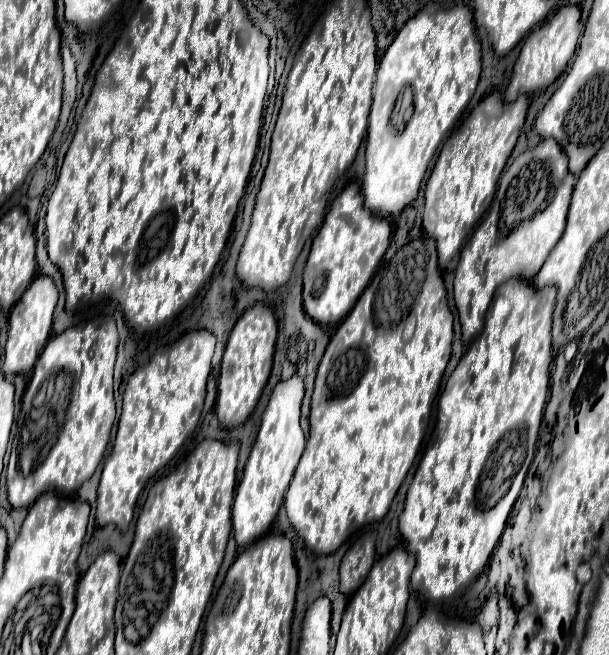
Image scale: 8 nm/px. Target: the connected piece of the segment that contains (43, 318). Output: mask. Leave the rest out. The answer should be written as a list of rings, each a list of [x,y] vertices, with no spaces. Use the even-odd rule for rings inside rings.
[[[38,276],[30,284],[28,292],[20,298],[20,302],[14,306],[10,320],[8,320],[8,342],[6,342],[6,352],[4,352],[4,364],[2,370],[6,374],[26,374],[34,368],[40,352],[44,350],[52,326],[52,314],[58,302],[58,290],[48,276]]]

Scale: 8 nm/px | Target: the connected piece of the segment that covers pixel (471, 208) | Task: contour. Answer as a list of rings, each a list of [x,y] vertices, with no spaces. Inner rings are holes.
[[[498,92],[486,96],[464,120],[464,124],[446,140],[440,158],[426,184],[424,232],[436,240],[440,268],[460,252],[464,240],[472,234],[484,212],[490,208],[498,178],[512,154],[526,120],[528,96],[506,104]]]

